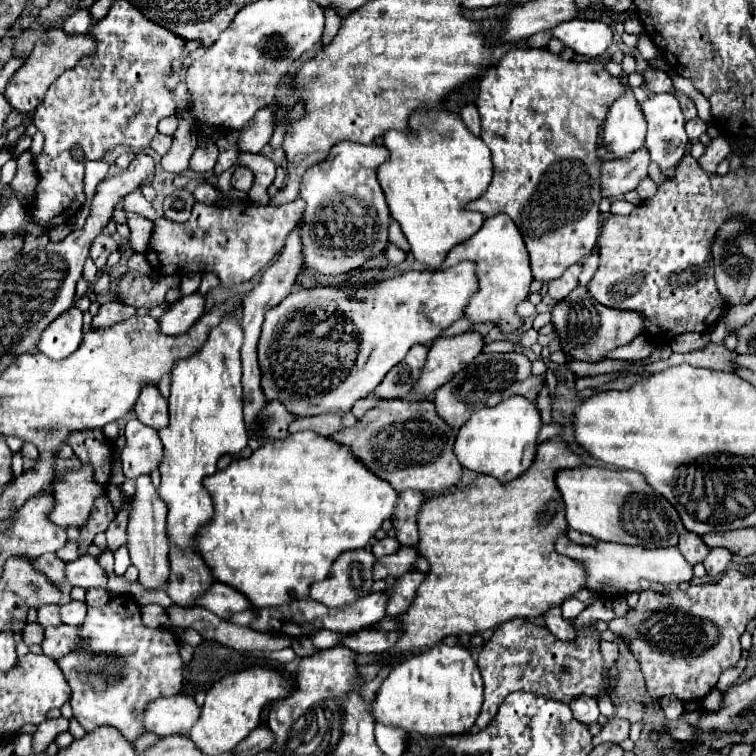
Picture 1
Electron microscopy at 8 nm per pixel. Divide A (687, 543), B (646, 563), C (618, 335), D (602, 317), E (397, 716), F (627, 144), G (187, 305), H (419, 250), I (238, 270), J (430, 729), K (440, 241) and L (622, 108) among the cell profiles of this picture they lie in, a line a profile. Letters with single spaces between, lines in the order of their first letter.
A
B
C D
E J
F L
G
H K
I

